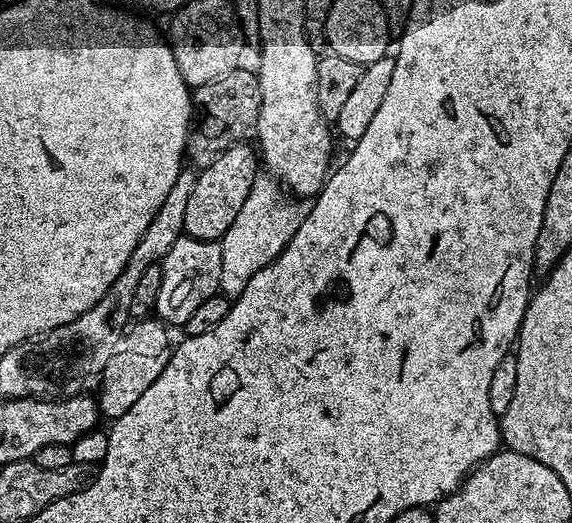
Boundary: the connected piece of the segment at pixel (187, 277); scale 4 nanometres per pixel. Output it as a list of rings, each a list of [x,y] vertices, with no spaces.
[[[182,236],[179,240],[175,240],[175,244],[171,244],[171,252],[167,252],[167,256],[161,259],[159,265],[161,283],[156,317],[170,327],[183,328],[187,324],[187,319],[194,314],[195,308],[199,308],[203,300],[215,296],[221,289],[223,272],[221,243]]]

